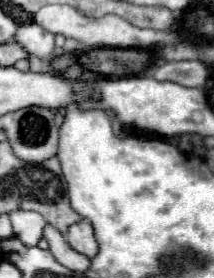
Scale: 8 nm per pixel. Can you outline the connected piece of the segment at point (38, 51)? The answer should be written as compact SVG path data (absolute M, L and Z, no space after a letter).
M29 23L29 25L21 25L17 29L17 43L31 55L37 55L39 59L45 59L53 53L55 43L53 43L53 35L49 31L43 31L43 27L39 27L37 23Z

